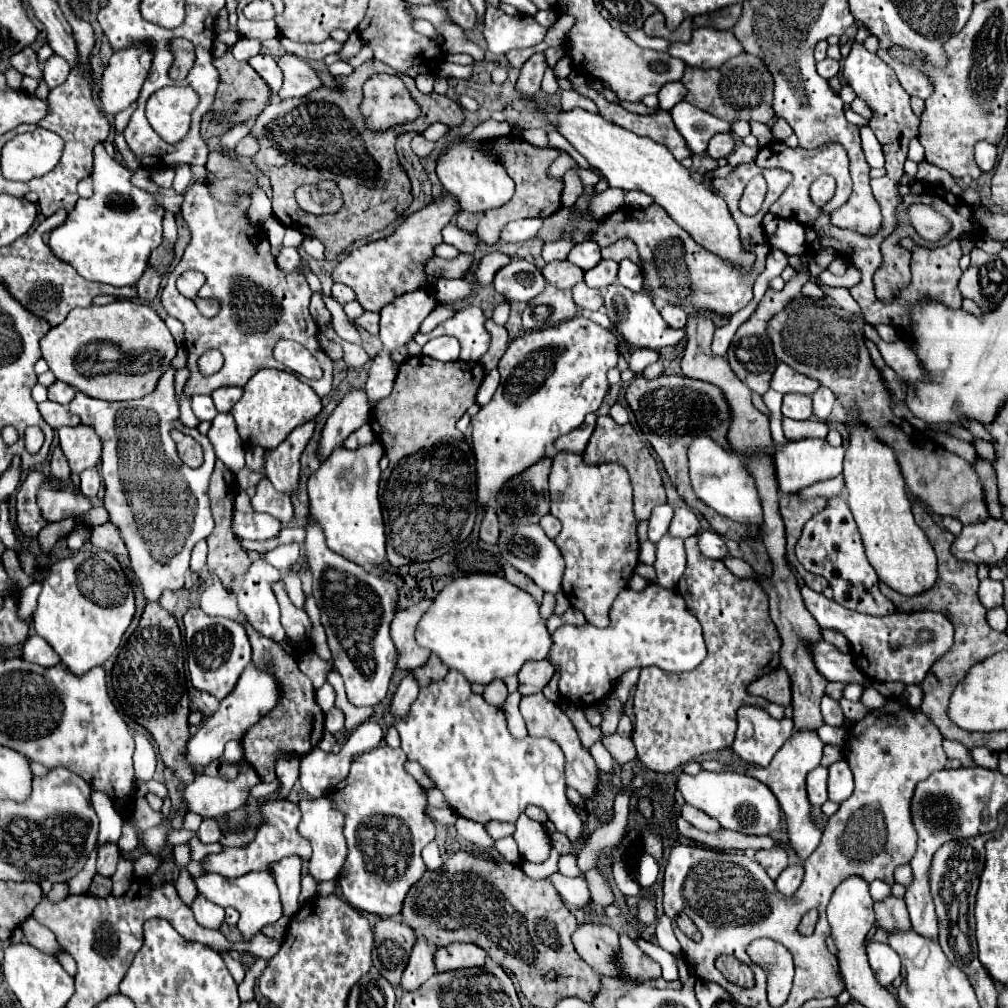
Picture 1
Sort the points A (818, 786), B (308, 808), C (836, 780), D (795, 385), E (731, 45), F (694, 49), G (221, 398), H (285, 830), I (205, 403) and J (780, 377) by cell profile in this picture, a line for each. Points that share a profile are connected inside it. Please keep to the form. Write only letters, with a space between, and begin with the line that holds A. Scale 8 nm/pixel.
A
B
C
D J
E F
G
H
I

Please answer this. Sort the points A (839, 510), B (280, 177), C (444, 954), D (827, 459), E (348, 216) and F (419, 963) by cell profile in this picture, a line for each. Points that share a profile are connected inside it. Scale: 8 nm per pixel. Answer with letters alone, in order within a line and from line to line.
A
B E
C
D
F

